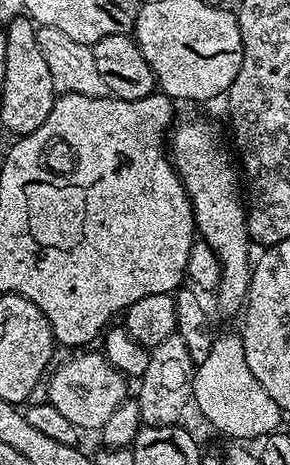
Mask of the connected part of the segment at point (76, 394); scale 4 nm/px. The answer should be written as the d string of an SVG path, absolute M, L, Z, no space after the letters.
M81 351L78 357L65 361L57 370L52 370L49 381L49 393L47 400L51 402L65 418L71 419L71 423L77 425L78 430L93 429L100 430L103 423L107 423L115 407L127 399L125 385L127 378L122 373L115 371L111 363L107 363L104 352L89 353L93 351Z

